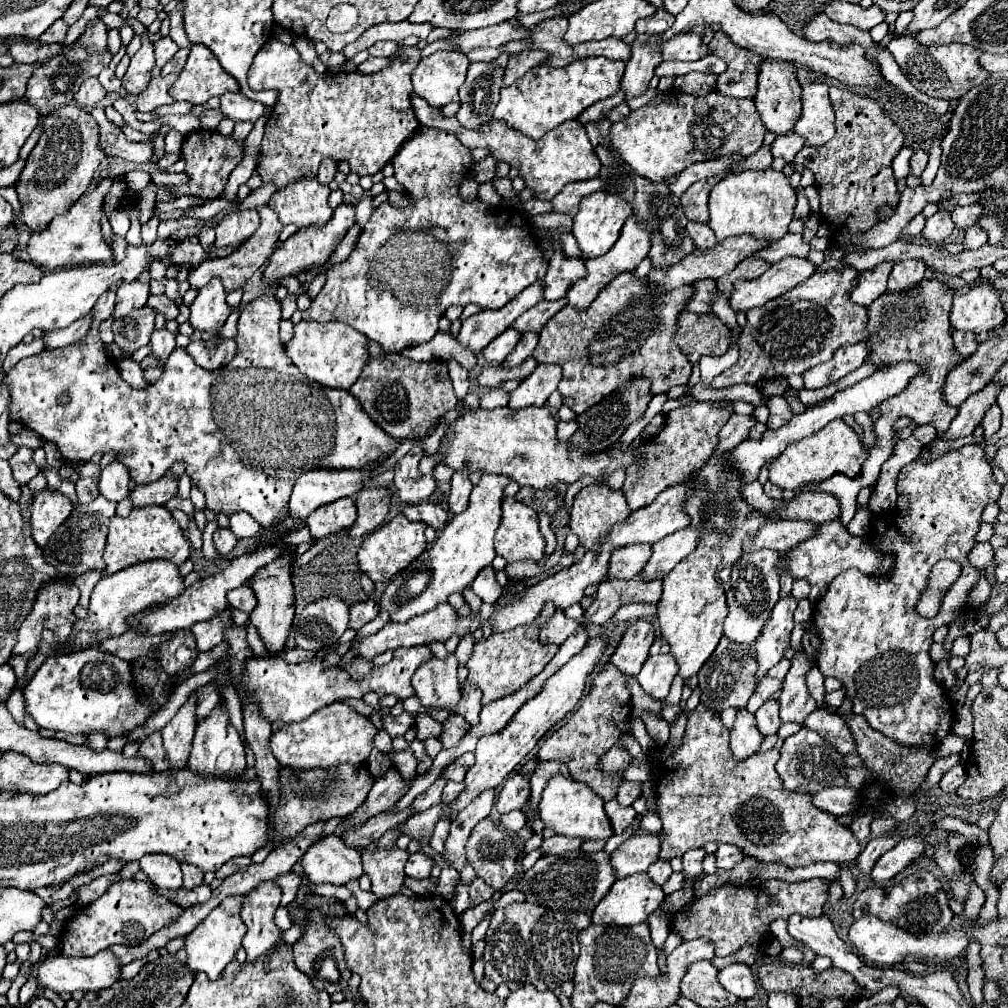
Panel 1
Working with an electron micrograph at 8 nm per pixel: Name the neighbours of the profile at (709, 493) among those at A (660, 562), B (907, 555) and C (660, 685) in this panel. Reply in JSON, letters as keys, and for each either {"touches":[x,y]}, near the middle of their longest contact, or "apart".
{"A":{"touches":[690,553]},"B":"apart","C":{"touches":[674,660]}}

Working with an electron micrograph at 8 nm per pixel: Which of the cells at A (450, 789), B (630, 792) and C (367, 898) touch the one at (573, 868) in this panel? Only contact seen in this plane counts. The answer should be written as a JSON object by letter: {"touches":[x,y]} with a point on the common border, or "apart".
{"A":"apart","B":"apart","C":"apart"}

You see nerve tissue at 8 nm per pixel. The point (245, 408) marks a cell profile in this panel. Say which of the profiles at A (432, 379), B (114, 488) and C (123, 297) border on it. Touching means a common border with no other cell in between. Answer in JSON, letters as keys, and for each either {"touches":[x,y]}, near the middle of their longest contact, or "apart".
{"A":{"touches":[371,418]},"B":{"touches":[125,465]},"C":{"touches":[114,303]}}

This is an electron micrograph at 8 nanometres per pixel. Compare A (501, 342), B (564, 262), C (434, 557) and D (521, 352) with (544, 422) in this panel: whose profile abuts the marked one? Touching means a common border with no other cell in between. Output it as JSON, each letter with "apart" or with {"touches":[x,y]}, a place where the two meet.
{"A":"apart","B":"apart","C":{"touches":[498,475]},"D":"apart"}

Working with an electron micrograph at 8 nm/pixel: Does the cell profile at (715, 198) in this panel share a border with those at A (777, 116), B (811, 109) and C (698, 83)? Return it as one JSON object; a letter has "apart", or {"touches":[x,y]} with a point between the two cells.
{"A":"apart","B":"apart","C":"apart"}

